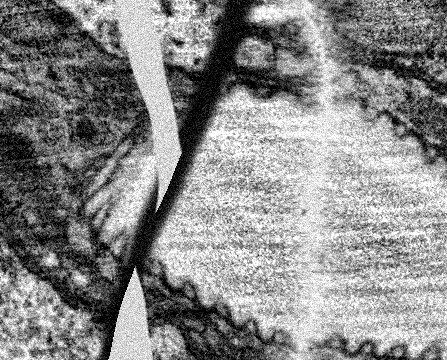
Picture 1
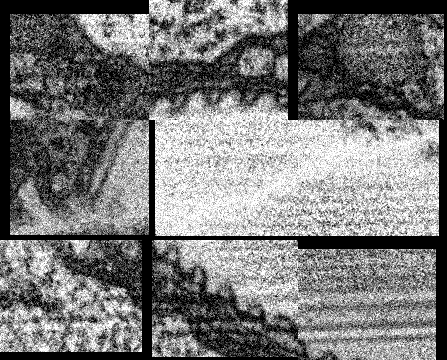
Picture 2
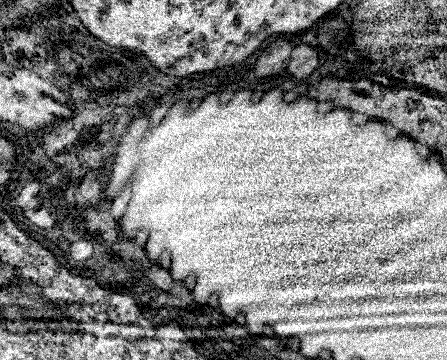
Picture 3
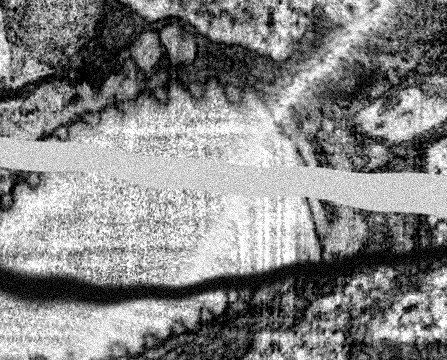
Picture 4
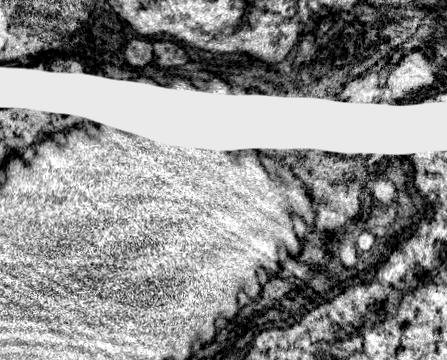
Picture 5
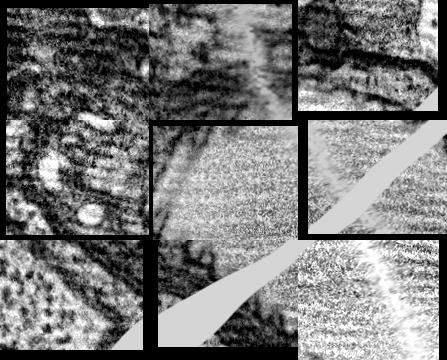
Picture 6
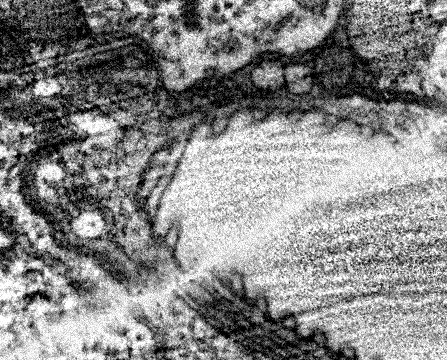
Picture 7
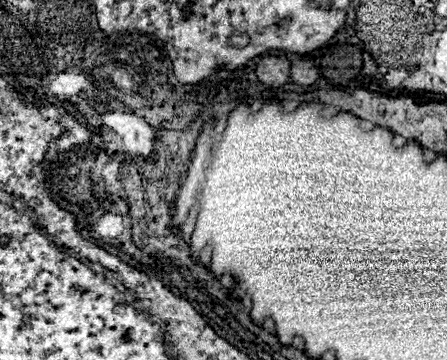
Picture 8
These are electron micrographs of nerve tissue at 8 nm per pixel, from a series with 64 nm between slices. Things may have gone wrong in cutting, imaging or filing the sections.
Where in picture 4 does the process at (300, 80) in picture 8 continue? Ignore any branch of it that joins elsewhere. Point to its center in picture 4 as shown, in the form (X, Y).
(145, 49)

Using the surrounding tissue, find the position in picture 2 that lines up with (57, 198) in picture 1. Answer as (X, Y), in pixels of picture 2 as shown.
(49, 179)

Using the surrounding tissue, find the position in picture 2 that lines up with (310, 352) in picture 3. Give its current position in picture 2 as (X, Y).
(309, 356)

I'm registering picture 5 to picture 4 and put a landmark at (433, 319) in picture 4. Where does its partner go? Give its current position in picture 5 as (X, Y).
(427, 355)

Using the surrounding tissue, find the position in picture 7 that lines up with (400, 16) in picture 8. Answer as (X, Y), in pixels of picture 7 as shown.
(392, 23)

